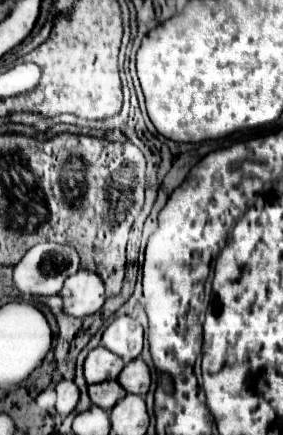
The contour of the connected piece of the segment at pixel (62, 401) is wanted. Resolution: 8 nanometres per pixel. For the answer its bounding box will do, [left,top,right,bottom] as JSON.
[56,380,80,418]

